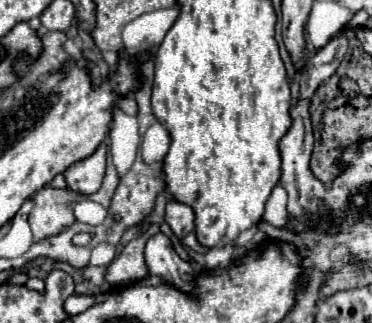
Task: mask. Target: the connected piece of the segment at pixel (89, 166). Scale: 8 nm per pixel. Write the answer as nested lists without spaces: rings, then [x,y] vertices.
[[[102,144],[92,156],[72,164],[64,172],[66,186],[76,194],[90,196],[100,188],[104,178],[104,168],[106,168],[106,144]]]

